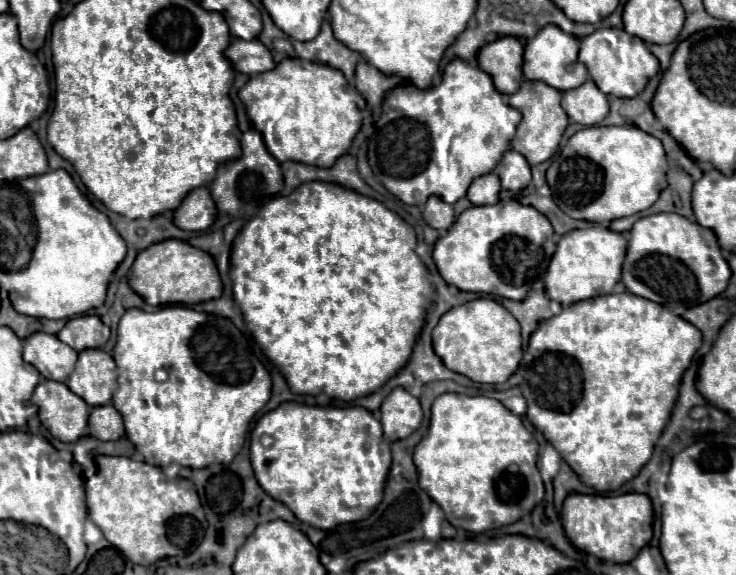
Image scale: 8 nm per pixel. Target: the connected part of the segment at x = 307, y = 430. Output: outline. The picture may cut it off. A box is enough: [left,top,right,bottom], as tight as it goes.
[250,402,392,530]

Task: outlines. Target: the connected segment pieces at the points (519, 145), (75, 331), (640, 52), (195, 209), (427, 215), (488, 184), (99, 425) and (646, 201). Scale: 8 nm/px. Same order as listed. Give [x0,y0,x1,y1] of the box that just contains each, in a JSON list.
[[508,80,568,166],[58,314,110,352],[578,28,660,98],[174,186,216,232],[422,196,454,230],[466,172,500,206],[90,404,124,440],[546,126,668,224]]

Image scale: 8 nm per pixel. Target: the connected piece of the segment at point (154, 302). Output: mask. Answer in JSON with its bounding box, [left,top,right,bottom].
[128,240,222,306]

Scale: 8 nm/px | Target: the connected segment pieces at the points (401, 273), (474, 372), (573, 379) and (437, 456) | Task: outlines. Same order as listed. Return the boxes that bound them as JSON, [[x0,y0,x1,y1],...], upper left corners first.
[[230,182,435,400],[432,298,522,384],[524,292,702,492],[414,394,545,532]]

